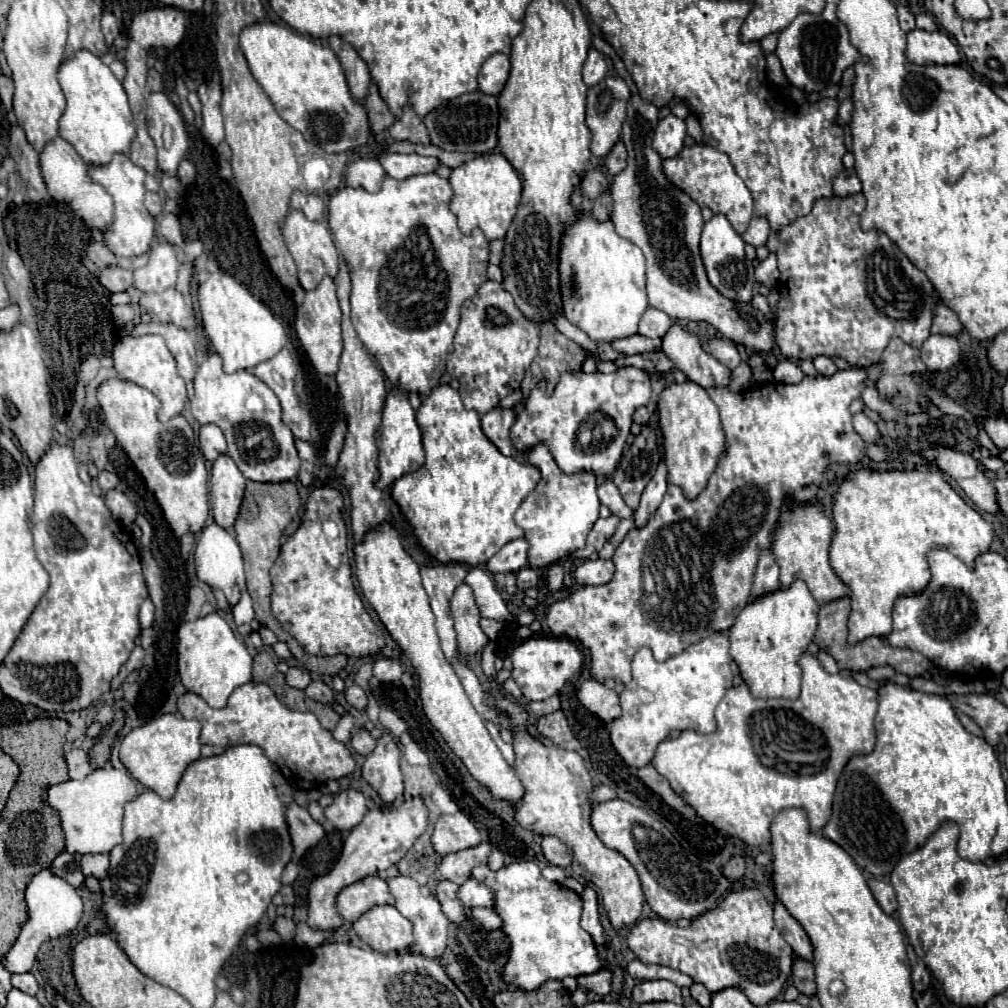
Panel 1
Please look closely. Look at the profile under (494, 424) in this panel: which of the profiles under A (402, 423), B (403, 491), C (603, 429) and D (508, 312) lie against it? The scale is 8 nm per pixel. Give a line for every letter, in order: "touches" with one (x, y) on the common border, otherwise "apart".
A: apart
B: touches (494, 444)
C: touches (510, 435)
D: touches (489, 410)

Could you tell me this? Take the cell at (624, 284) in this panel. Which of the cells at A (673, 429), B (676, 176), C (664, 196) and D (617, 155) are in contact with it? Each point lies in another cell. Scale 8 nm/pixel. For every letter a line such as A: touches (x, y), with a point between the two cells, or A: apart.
A: apart
B: apart
C: touches (640, 250)
D: apart

